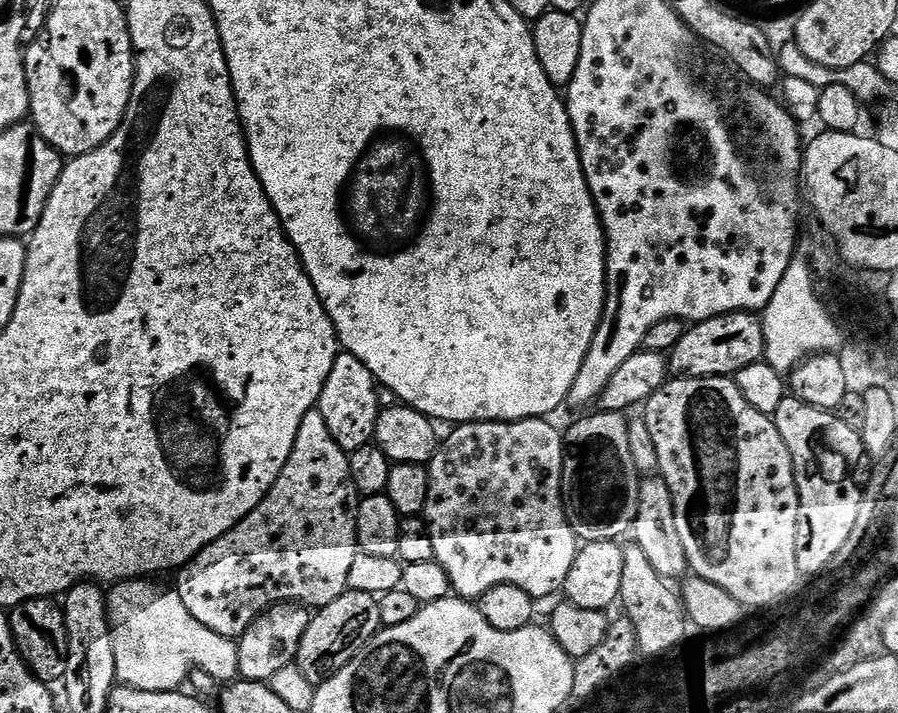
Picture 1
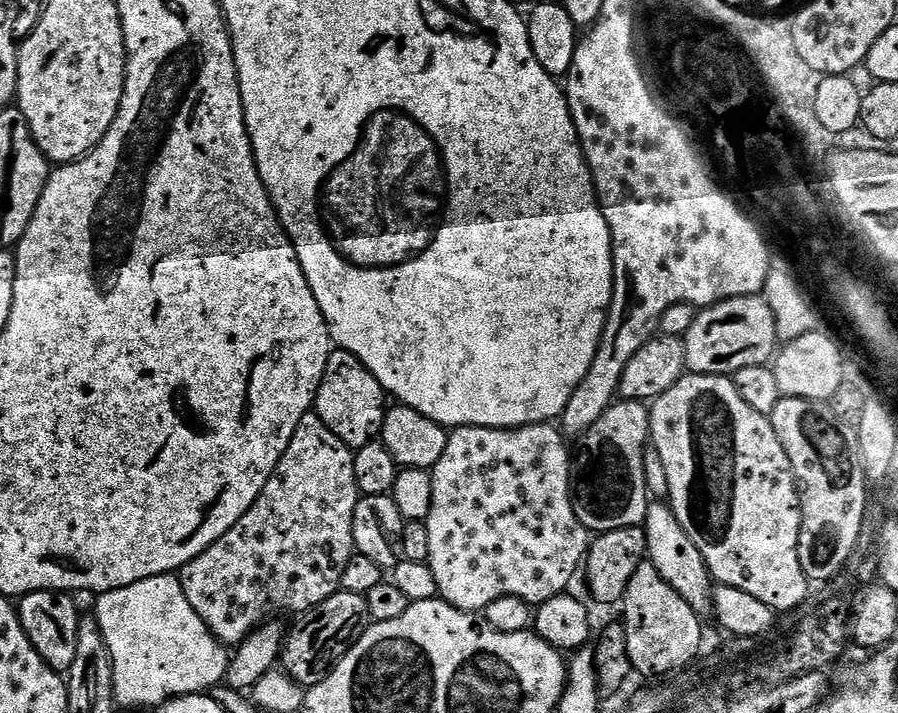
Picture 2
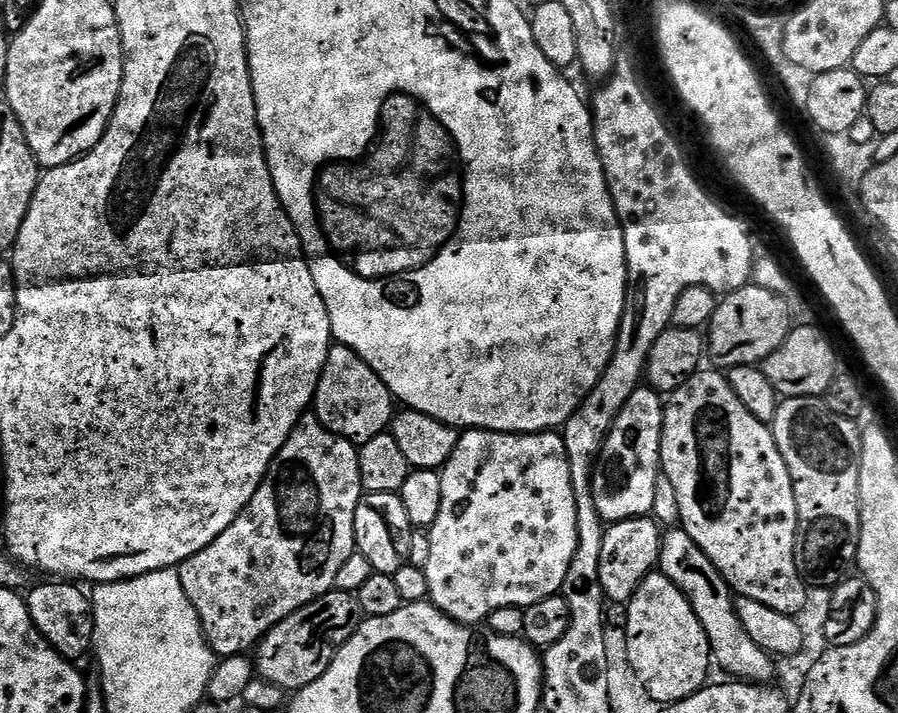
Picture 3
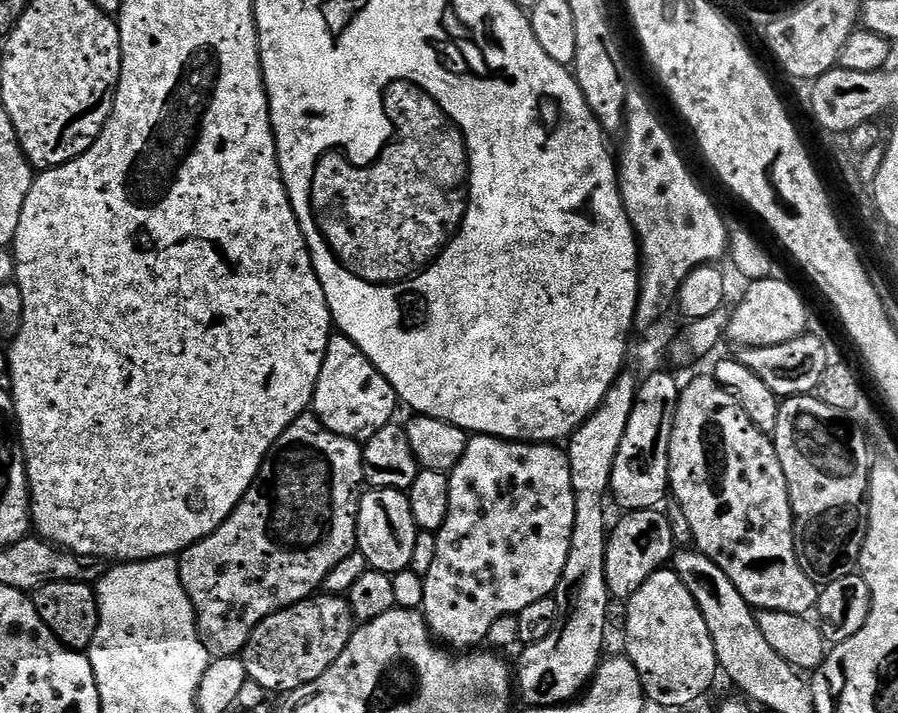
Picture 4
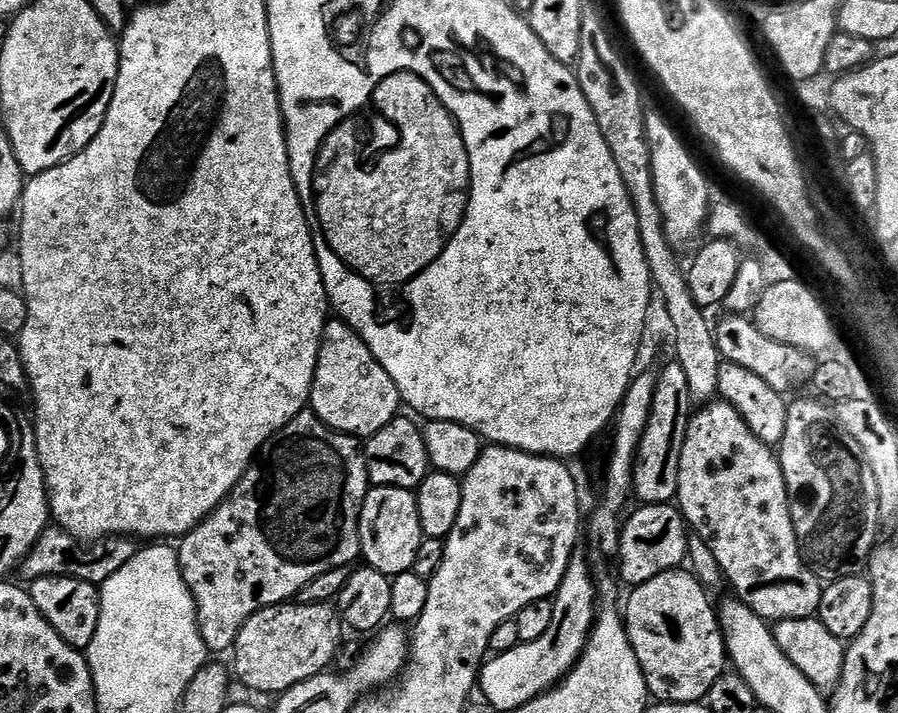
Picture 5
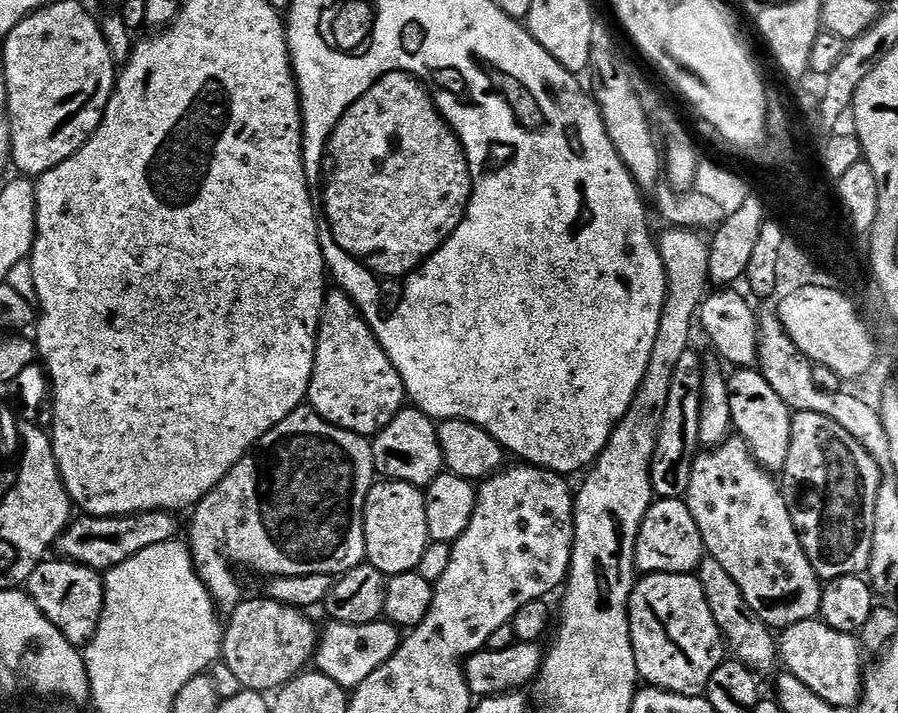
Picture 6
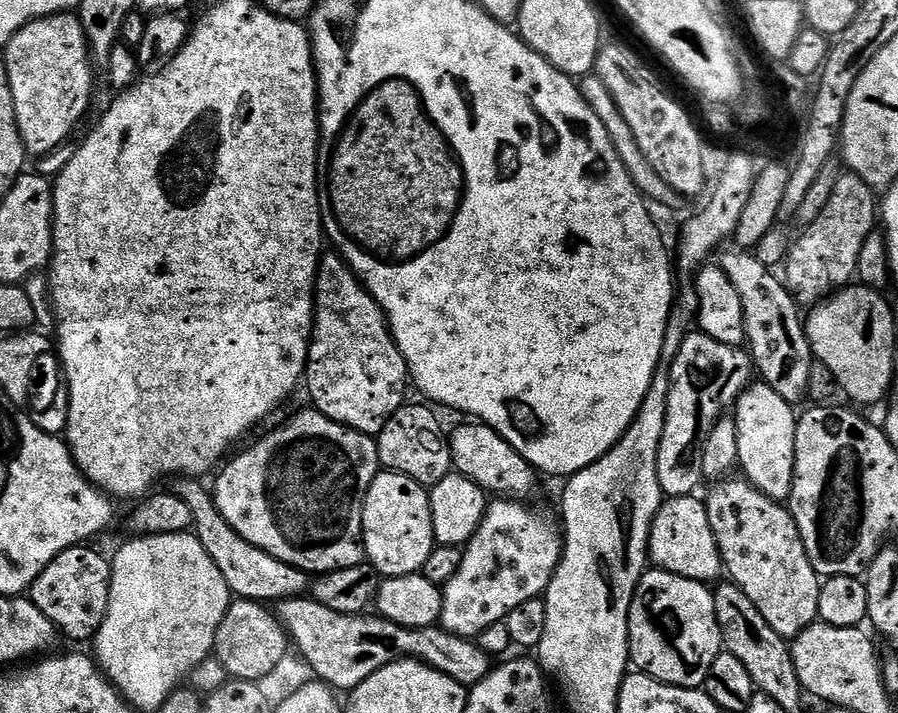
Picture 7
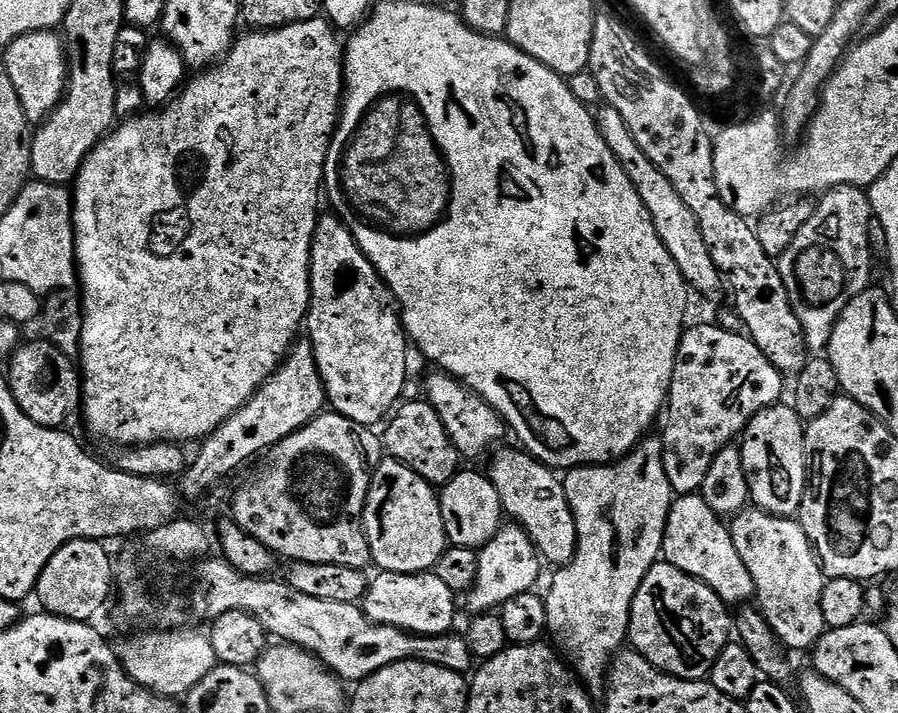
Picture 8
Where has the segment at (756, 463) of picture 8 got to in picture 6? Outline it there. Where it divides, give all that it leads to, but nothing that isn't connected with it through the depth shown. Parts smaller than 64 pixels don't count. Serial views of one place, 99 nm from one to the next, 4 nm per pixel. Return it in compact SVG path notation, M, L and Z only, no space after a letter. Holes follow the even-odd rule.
M755 367L736 368L733 373L728 376L732 427L746 441L760 465L773 474L783 473L786 457L790 454L790 430L794 413Z

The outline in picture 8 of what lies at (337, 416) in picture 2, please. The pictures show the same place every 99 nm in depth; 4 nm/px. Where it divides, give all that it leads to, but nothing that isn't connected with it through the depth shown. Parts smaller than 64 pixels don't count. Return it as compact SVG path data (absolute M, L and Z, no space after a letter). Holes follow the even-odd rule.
M335 214L321 215L316 221L310 258L310 290L312 301L308 304L306 339L312 344L314 362L324 383L327 407L350 418L350 422L376 426L380 419L383 421L401 403L400 395L408 380L410 341L404 325L400 323L396 297L362 254L344 221Z

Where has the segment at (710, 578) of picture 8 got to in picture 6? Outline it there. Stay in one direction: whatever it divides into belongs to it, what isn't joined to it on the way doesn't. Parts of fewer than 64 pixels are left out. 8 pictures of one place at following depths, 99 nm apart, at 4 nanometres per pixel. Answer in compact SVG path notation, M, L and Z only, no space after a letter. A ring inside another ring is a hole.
M657 499L648 507L646 518L642 518L642 526L638 530L637 573L687 576L695 573L705 555L702 530L698 530L698 522L694 522L694 514L690 514L684 500Z

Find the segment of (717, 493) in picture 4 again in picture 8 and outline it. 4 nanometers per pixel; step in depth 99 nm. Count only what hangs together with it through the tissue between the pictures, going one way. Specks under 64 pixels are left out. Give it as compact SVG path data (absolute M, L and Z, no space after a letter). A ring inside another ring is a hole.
M745 506L740 512L736 513L735 516L731 517L730 527L734 540L734 550L738 550L738 555L742 558L743 565L745 565L746 570L750 572L750 578L754 580L754 590L756 591L754 597L755 603L758 605L759 611L764 613L766 623L772 627L772 633L776 635L777 640L780 641L785 649L791 650L791 648L793 648L796 652L805 651L804 653L807 653L809 650L815 648L817 641L819 641L821 636L825 635L826 632L822 612L822 594L826 577L823 568L820 567L819 560L816 558L816 552L812 549L812 543L806 538L806 530L801 526L799 519L786 516L771 516L769 512L763 512L761 508Z

